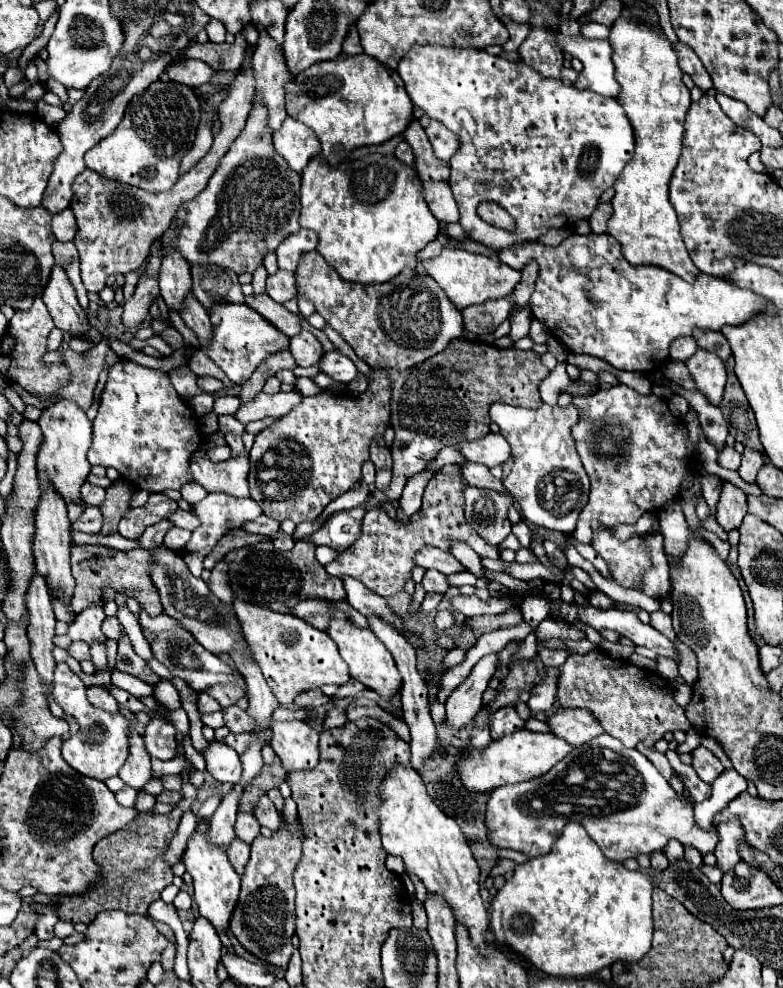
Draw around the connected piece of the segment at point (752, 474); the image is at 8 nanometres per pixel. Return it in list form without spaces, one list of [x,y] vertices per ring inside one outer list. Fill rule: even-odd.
[[[744,447],[742,465],[740,465],[738,473],[746,483],[754,483],[756,481],[756,473],[758,473],[758,469],[762,465],[764,465],[764,453],[758,451],[758,449],[752,449],[752,447]]]

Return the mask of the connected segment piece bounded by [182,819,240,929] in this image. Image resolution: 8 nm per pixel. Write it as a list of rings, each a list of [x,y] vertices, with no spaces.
[[[202,819],[196,825],[196,831],[192,833],[192,837],[188,839],[182,861],[186,865],[186,871],[194,879],[194,899],[198,903],[200,915],[206,917],[212,925],[216,925],[216,929],[228,929],[228,921],[240,893],[240,875],[232,867],[226,849],[222,849],[220,845],[214,845],[208,833],[210,833],[210,819]]]

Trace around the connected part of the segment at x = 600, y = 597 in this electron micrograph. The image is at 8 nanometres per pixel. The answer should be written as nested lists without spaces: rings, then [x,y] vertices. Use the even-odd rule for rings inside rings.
[[[594,591],[592,595],[588,595],[588,601],[596,609],[610,609],[610,607],[614,607],[614,601],[608,595],[600,593],[600,591]]]

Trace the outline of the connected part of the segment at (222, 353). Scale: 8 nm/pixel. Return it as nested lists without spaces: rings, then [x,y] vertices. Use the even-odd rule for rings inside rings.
[[[214,303],[208,309],[208,315],[212,323],[212,339],[210,343],[200,345],[200,349],[226,373],[232,383],[244,383],[270,353],[288,347],[288,337],[278,333],[278,329],[274,329],[260,313],[244,303]]]

